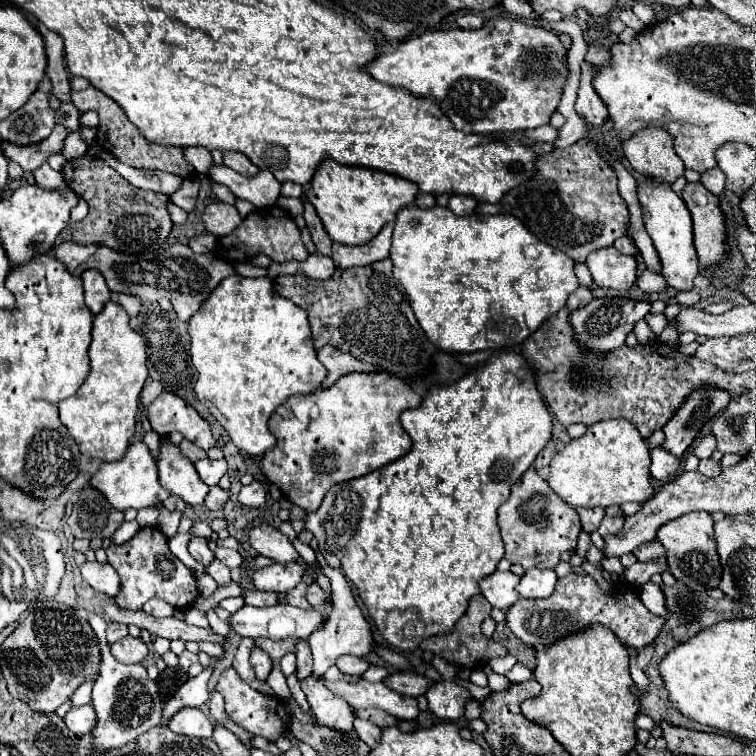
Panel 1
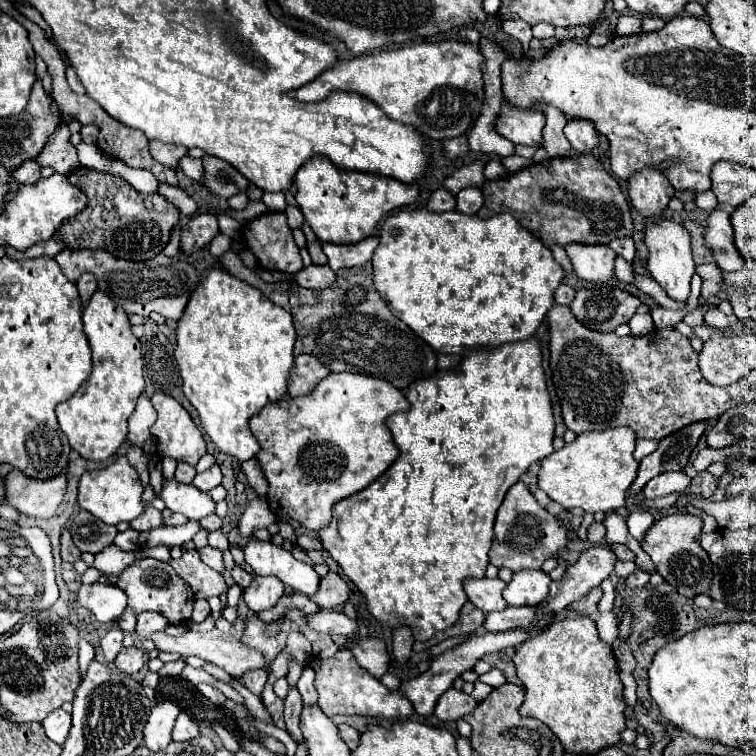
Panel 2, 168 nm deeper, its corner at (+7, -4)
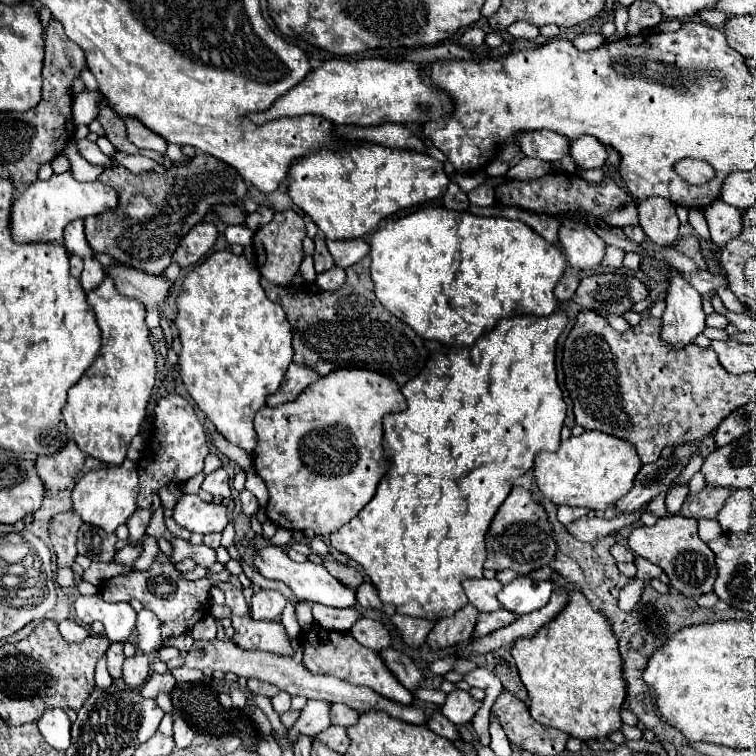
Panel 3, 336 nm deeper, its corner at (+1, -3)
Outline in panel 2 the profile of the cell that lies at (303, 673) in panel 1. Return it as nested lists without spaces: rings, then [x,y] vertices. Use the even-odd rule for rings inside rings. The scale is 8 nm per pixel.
[[[289,688],[287,698],[285,698],[285,724],[287,724],[287,732],[293,736],[295,742],[301,740],[301,730],[299,730],[299,714],[301,714],[301,694],[299,690]]]

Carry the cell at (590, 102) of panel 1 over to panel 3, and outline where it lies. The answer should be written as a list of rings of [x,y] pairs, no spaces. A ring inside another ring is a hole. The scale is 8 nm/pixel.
[[[579,137],[571,143],[571,157],[577,169],[601,169],[607,159],[605,147],[593,137]]]

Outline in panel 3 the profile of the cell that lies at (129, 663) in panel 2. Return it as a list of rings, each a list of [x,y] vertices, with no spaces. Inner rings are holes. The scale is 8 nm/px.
[[[137,651],[135,657],[125,659],[123,663],[123,681],[129,689],[139,689],[147,681],[149,673],[151,673],[149,659],[141,651]]]

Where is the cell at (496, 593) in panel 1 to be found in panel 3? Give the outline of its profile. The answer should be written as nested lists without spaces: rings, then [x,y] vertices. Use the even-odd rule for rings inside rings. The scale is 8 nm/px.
[[[465,579],[463,583],[465,595],[471,605],[477,607],[477,611],[497,611],[499,601],[497,593],[503,589],[503,585],[497,579]]]

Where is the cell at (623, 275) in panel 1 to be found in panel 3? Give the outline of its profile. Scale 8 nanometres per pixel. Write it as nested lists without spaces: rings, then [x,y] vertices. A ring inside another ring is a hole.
[[[583,223],[583,225],[561,225],[559,247],[565,251],[569,263],[575,269],[595,269],[605,255],[605,243]]]

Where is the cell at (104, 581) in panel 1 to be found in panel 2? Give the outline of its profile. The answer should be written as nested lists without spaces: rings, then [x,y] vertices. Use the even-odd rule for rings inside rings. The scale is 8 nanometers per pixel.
[[[81,584],[77,592],[77,600],[81,606],[91,610],[99,622],[111,622],[119,618],[127,606],[125,592],[115,584]]]

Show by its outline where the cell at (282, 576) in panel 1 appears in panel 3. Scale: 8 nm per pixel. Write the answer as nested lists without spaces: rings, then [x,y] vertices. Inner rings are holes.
[[[261,589],[251,599],[251,615],[263,621],[279,621],[287,599],[279,591]]]

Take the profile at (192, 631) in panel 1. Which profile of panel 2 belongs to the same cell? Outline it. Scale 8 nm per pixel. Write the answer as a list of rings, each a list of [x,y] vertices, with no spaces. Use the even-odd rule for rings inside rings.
[[[213,628],[213,630],[209,630],[209,632],[189,630],[189,632],[181,634],[181,636],[169,636],[169,634],[165,634],[165,632],[157,632],[157,634],[151,636],[151,640],[155,642],[155,646],[157,646],[161,652],[177,652],[177,654],[181,654],[183,658],[185,658],[185,656],[199,656],[199,658],[203,658],[203,660],[207,660],[207,662],[217,664],[217,666],[223,668],[227,674],[237,676],[237,678],[241,678],[243,672],[247,672],[247,670],[253,670],[253,668],[267,668],[267,662],[263,660],[263,656],[261,656],[257,650],[247,648],[241,640],[237,640],[237,638],[231,636],[231,634],[221,632],[221,630],[217,630],[217,628]]]

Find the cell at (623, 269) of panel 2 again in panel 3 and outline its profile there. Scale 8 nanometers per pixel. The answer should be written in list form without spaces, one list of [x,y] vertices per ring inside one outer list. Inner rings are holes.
[[[605,247],[605,257],[603,257],[603,263],[609,265],[609,267],[615,267],[619,269],[623,263],[623,255],[625,251],[623,249],[617,249],[617,247]]]

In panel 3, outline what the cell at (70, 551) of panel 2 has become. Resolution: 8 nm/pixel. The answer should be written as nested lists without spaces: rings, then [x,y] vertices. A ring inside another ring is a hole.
[[[59,513],[49,523],[49,537],[57,555],[59,567],[71,567],[77,557],[77,533],[83,525],[81,517],[77,513]]]

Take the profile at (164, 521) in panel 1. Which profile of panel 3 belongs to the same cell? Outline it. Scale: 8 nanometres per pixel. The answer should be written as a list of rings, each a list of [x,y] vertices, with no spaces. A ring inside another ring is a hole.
[[[135,511],[129,519],[127,519],[127,527],[129,527],[129,543],[137,545],[141,543],[145,529],[151,521],[151,511]]]

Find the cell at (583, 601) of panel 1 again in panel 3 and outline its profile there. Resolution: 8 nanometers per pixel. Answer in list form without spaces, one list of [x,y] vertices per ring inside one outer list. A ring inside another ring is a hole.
[[[499,609],[499,611],[493,611],[493,613],[479,613],[473,633],[475,633],[475,637],[485,637],[485,635],[513,623],[515,619],[517,619],[515,613],[507,613],[505,609]]]

